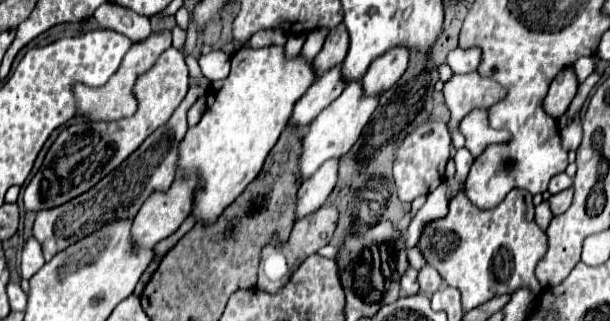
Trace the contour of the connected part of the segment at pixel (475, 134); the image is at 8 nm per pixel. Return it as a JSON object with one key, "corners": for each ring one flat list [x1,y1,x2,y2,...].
{"corners":[[488,109,470,111,460,123,460,131,466,137,464,147,472,153,472,157,482,155,488,145,502,145,512,139,506,129,490,129]]}

